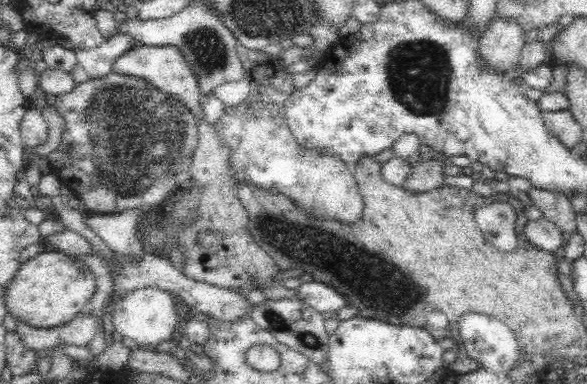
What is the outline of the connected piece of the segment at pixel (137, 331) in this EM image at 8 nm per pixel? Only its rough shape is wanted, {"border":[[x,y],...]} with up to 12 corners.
{"border":[[131,291],[115,305],[116,337],[139,348],[172,338],[180,315],[170,292]]}

